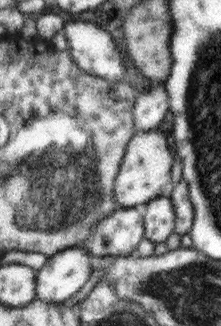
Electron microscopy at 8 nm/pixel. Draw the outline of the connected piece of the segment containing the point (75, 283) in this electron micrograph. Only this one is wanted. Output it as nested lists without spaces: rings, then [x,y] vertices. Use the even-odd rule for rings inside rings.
[[[81,245],[66,248],[49,258],[46,265],[37,271],[37,299],[48,303],[62,303],[88,283],[96,259]]]

